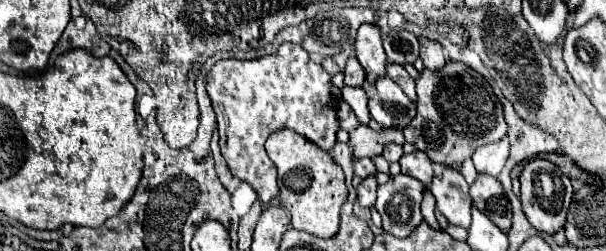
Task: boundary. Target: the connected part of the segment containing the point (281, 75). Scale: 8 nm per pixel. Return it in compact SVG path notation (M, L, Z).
M286 42L278 48L276 54L258 60L220 60L212 66L212 70L206 76L206 90L212 98L212 108L218 118L222 156L236 178L254 186L260 202L268 204L278 196L276 168L264 150L264 142L272 132L286 128L294 130L304 138L308 138L310 142L318 144L322 150L330 150L330 146L336 144L338 120L336 120L336 102L332 100L330 94L330 76L324 72L320 64L310 60L310 56L306 54L306 50L302 50L302 46Z

